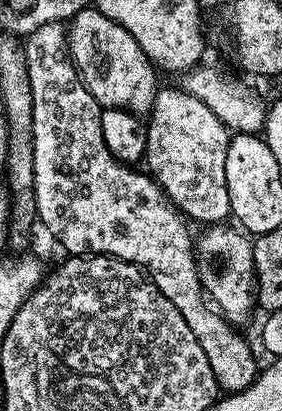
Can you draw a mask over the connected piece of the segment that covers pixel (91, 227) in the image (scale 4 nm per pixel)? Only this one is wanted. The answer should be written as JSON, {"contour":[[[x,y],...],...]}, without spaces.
{"contour":[[[53,22],[52,24],[44,24],[44,28],[36,28],[36,32],[28,35],[24,42],[26,52],[26,67],[28,68],[28,80],[32,84],[32,136],[34,137],[34,199],[36,200],[36,218],[60,245],[67,251],[70,256],[109,256],[112,258],[123,258],[126,262],[132,262],[135,266],[141,268],[148,275],[154,287],[164,296],[168,296],[168,300],[172,300],[172,304],[176,304],[176,312],[180,312],[180,316],[184,316],[184,324],[188,324],[188,328],[192,328],[192,336],[196,336],[196,340],[200,344],[200,348],[204,348],[204,356],[208,356],[208,364],[212,364],[212,372],[216,376],[219,387],[226,394],[235,394],[244,388],[248,388],[258,378],[260,362],[254,359],[254,350],[237,334],[235,327],[223,318],[213,305],[204,297],[204,291],[200,280],[198,279],[198,263],[196,261],[196,242],[190,238],[190,230],[187,219],[183,217],[177,206],[166,197],[166,193],[162,187],[154,181],[149,173],[143,172],[141,169],[135,168],[130,164],[116,162],[112,156],[112,152],[108,148],[108,144],[104,140],[104,132],[102,131],[102,112],[103,107],[99,106],[98,101],[91,96],[88,88],[83,84],[82,78],[78,74],[78,70],[74,67],[74,62],[70,58],[70,48],[68,45],[68,30],[63,23]]]}

